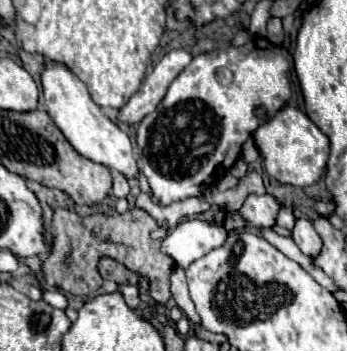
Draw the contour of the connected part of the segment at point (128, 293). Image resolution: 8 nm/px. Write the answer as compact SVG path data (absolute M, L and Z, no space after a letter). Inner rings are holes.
M125 284L125 286L119 286L119 290L123 292L123 296L125 296L125 300L129 302L129 306L131 306L133 310L137 310L139 304L141 304L141 298L139 298L139 292L137 292L137 286ZM137 298L139 298L139 302L137 302Z

